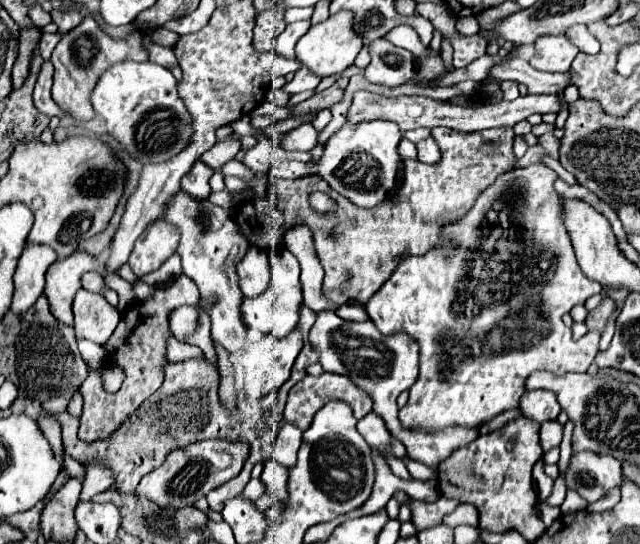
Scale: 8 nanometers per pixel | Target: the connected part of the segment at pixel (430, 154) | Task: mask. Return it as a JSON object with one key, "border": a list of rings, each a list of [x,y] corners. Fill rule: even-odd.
{"border":[[[425,138],[425,140],[419,140],[417,144],[417,152],[419,152],[419,160],[425,162],[425,164],[435,164],[439,162],[441,158],[441,152],[439,152],[439,146],[435,144],[433,138]]]}

